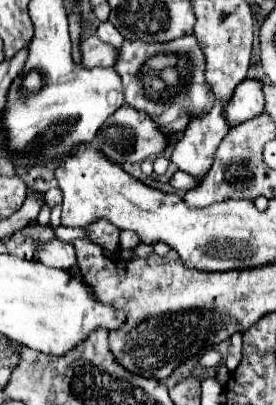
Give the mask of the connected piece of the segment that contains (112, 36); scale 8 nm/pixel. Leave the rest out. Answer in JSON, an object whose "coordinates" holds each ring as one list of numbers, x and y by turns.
{"coordinates":[[106,21,106,23,100,23,100,27,98,27,98,37,102,39,102,41,108,41,110,45,122,45,122,41,124,41,124,37,120,35,120,31,110,23,110,21]]}

